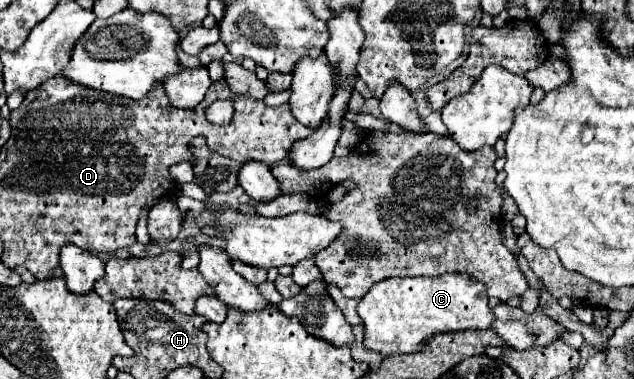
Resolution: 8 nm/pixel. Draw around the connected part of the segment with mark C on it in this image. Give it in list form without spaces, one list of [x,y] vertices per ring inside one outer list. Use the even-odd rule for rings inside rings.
[[[464,272],[442,276],[388,278],[374,284],[358,302],[358,316],[364,324],[364,344],[382,356],[420,350],[420,344],[436,332],[488,328],[494,312],[488,306],[484,282]]]

